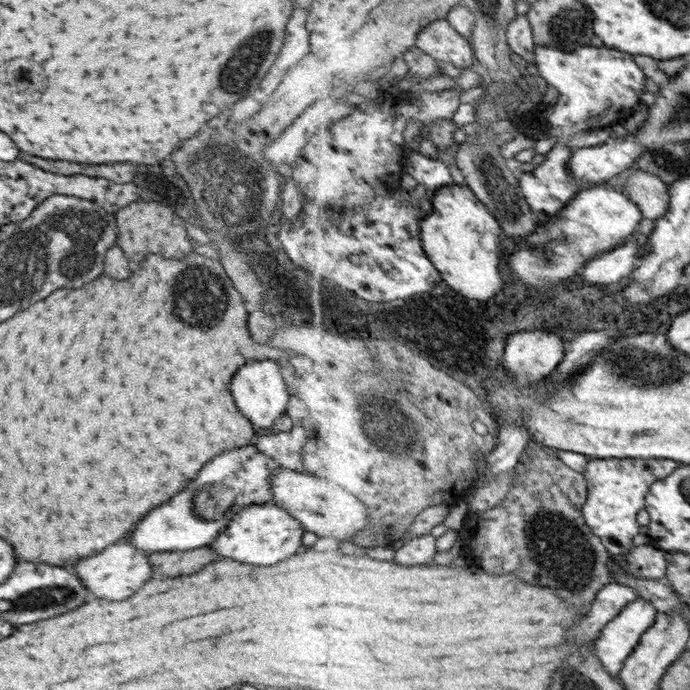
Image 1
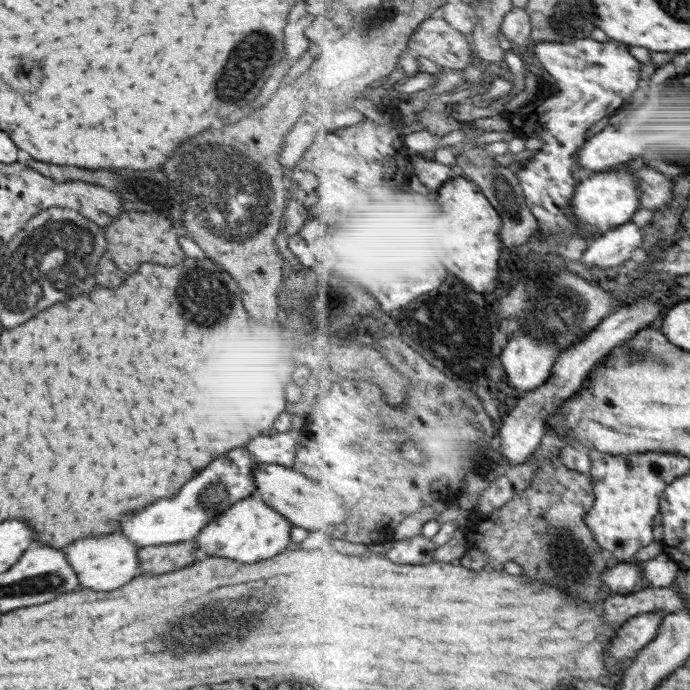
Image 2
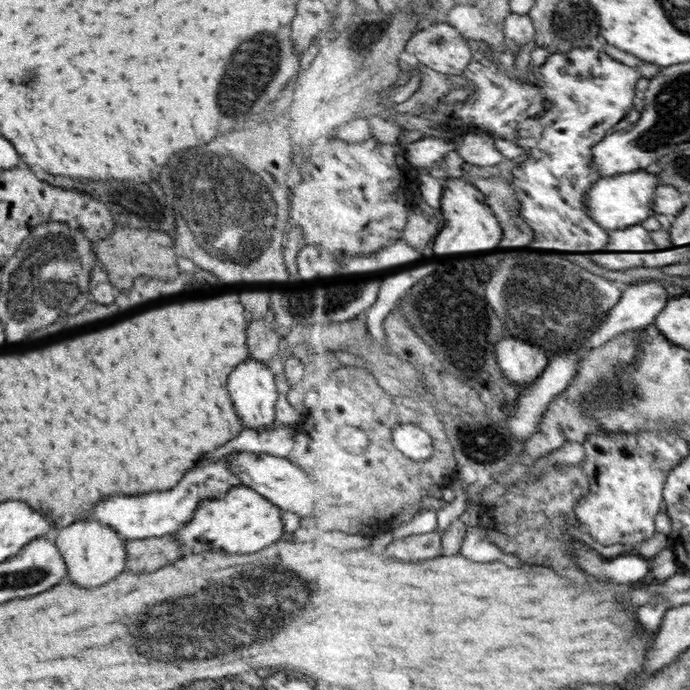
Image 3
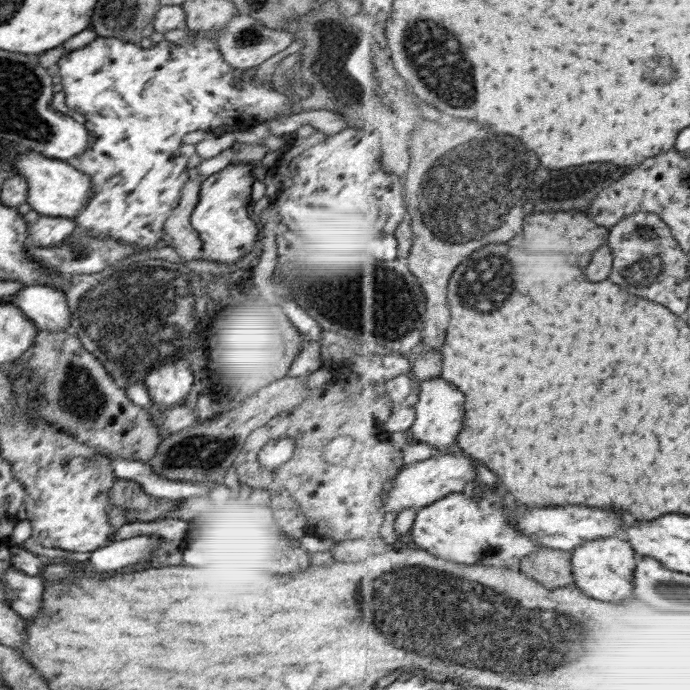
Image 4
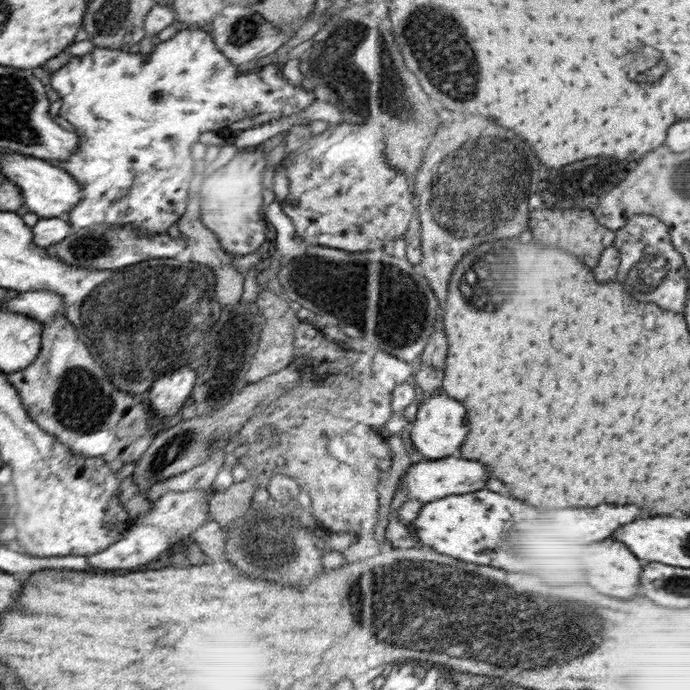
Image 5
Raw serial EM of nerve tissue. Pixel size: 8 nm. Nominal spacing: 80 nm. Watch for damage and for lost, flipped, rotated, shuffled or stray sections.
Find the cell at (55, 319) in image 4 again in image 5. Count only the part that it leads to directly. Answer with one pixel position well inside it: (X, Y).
(40, 306)

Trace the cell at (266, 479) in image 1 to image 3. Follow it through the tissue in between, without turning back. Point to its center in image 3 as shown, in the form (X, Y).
(142, 516)

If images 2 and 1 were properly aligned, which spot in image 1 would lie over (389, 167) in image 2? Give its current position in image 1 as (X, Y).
(386, 165)

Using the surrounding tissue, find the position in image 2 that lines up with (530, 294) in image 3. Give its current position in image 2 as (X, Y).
(532, 305)

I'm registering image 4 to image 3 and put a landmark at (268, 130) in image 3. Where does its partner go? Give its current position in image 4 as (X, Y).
(423, 118)

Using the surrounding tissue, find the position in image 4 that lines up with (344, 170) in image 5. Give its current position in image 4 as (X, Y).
(336, 175)

